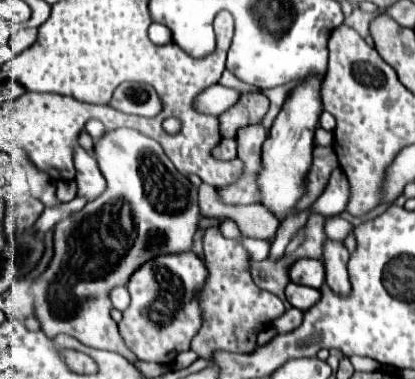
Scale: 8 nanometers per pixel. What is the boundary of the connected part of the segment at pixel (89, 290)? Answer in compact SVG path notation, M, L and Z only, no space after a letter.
M131 128L109 130L97 140L93 156L99 162L99 170L107 180L107 188L101 196L87 202L85 208L73 212L65 220L57 222L53 228L53 248L55 254L43 274L39 274L31 284L33 296L33 314L41 324L41 330L47 338L57 334L69 334L91 348L111 350L125 356L129 362L135 362L137 356L125 346L119 336L117 324L109 316L111 300L109 290L113 286L125 286L131 274L147 260L165 254L165 252L185 252L191 248L197 222L201 218L197 206L197 188L189 182L187 176L177 172L173 162L165 156L159 142L143 136Z

